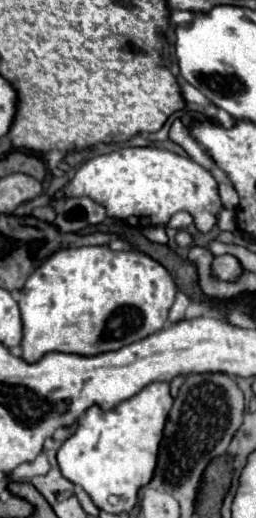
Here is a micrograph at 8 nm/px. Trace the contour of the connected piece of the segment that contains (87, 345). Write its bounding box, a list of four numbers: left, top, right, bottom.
[19,247,175,363]

